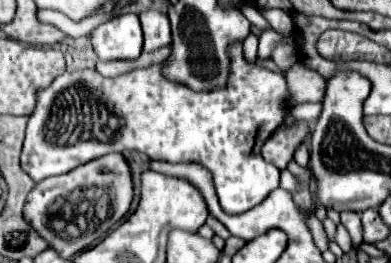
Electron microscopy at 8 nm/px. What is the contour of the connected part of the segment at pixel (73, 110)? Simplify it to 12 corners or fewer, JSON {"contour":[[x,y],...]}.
{"contour":[[230,46],[228,86],[162,66],[36,92],[34,182],[110,152],[204,164],[226,214],[280,184],[260,148],[282,74]]}

